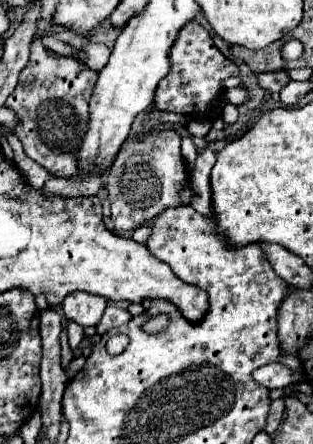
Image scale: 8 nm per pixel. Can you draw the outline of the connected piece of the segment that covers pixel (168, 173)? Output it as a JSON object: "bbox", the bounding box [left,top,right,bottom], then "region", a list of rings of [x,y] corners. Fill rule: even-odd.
{"bbox":[107,131,187,229],"region":[[[153,131],[145,139],[127,141],[107,175],[107,193],[115,229],[137,229],[155,219],[163,209],[181,205],[177,191],[185,181],[187,167],[181,157],[181,137],[175,131]]]}

